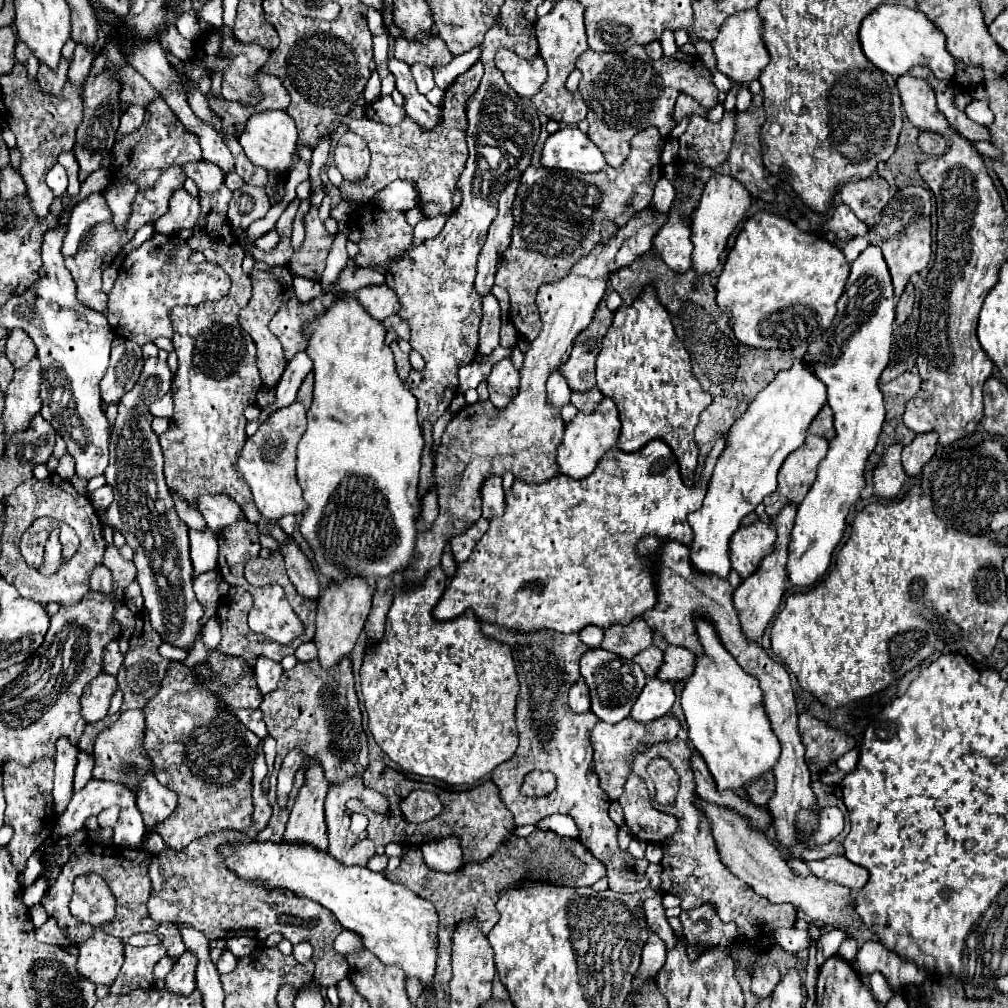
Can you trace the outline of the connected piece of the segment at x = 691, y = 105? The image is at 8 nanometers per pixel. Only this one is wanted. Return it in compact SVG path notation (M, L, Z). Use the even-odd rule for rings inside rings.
M680 94L678 100L676 100L676 114L674 114L674 118L676 118L676 122L680 122L682 116L686 116L686 114L704 116L706 112L708 112L708 110L702 108L694 98L690 98L690 96L686 96L686 94Z

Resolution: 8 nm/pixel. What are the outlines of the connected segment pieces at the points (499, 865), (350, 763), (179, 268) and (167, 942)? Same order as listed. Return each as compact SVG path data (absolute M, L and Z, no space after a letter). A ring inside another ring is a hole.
M536 830L526 838L510 838L484 862L468 862L452 874L438 874L430 870L422 860L420 850L408 850L408 854L402 858L402 864L394 872L386 872L388 880L404 884L420 898L432 902L436 908L440 920L438 920L438 962L436 962L434 982L430 982L434 988L448 984L452 978L450 948L456 926L462 920L472 918L478 922L480 930L488 934L498 920L496 902L502 890L520 886L524 882L548 882L556 886L578 888L578 886L592 886L602 876L606 876L606 868L578 840L562 838L554 832L542 832L542 830Z
M346 656L330 670L322 670L322 666L318 666L318 658L310 662L298 662L290 672L282 674L278 688L264 696L260 710L268 734L276 740L276 764L274 772L270 774L270 788L276 788L276 774L280 764L294 748L300 748L308 758L320 762L330 782L362 776L366 770L368 746L354 690L350 656Z
M154 234L150 240L146 240L138 250L130 252L126 256L126 260L120 266L120 274L114 282L114 288L108 296L108 312L106 318L114 330L116 336L122 336L126 340L136 342L138 346L146 344L146 342L154 342L154 338L158 336L166 336L172 338L172 324L168 318L170 308L180 306L180 304L202 304L206 300L220 300L226 296L226 292L230 290L230 278L226 276L226 272L220 266L214 266L210 262L202 262L202 264L190 264L188 258L194 254L192 248L188 248L188 244L176 242L176 236L172 234ZM170 250L174 250L174 260L168 260Z
M164 922L164 924L160 924L156 932L160 934L162 946L166 948L166 952L168 952L170 956L176 956L176 958L178 958L178 956L182 956L182 954L186 952L184 940L182 940L182 936L180 936L180 932L178 932L178 928L176 928L174 922Z

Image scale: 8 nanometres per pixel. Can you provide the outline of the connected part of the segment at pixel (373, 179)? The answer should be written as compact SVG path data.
M476 62L468 72L458 76L452 86L444 94L442 102L442 122L438 128L430 132L422 132L422 128L412 120L404 118L398 126L388 126L382 122L374 122L370 118L362 120L350 120L352 132L360 134L368 142L370 150L370 170L366 172L366 178L362 182L356 182L348 188L348 196L356 202L368 202L378 194L382 188L386 188L390 182L408 178L416 184L418 190L418 202L424 212L424 216L438 216L438 214L452 214L452 190L456 188L456 182L460 174L464 172L468 148L466 148L466 102L474 94L474 90L480 84L480 78L484 74L482 62Z

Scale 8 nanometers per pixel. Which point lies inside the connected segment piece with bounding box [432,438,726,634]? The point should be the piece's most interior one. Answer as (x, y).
(563, 556)

